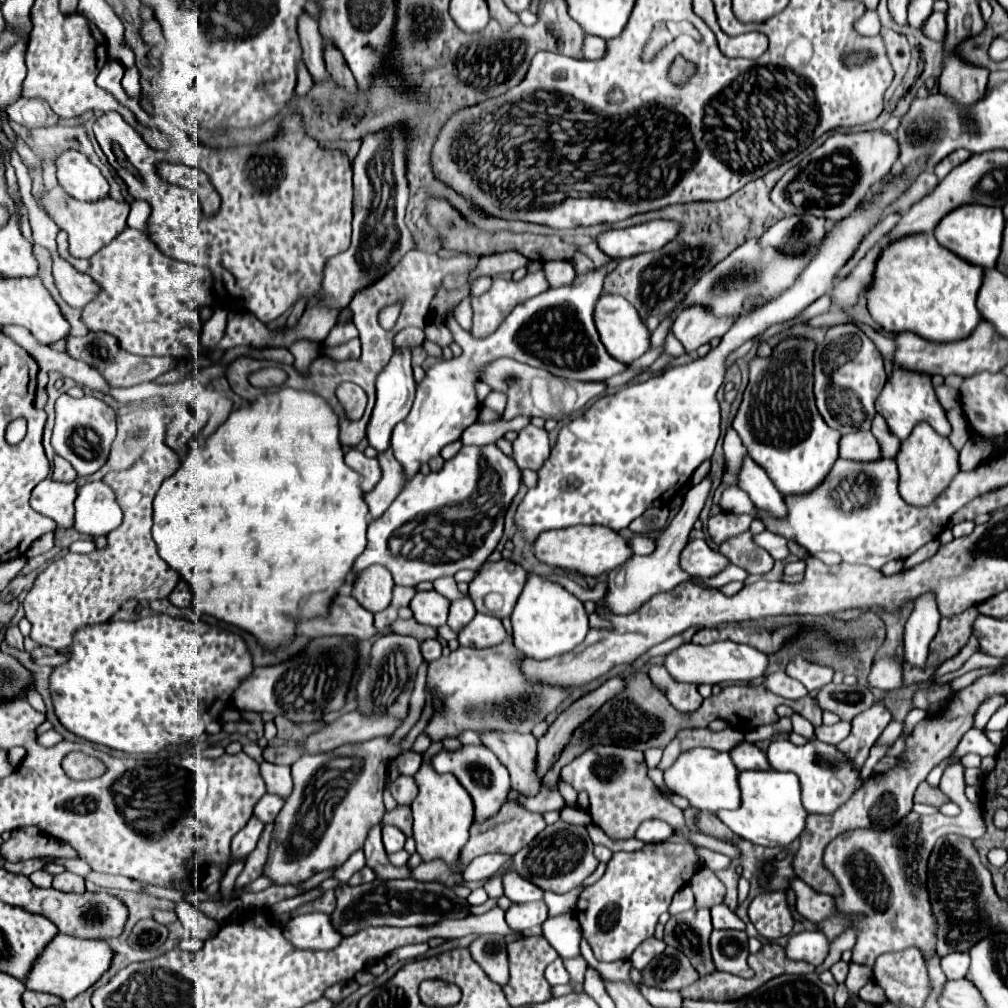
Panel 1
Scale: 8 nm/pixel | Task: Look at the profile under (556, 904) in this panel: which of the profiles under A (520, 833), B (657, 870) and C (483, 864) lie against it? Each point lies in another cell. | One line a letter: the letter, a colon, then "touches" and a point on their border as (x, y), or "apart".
A: apart
B: touches (577, 899)
C: apart

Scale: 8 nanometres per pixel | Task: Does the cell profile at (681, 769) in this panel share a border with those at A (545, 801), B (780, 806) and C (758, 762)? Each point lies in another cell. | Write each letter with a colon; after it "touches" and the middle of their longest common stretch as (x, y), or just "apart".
A: apart
B: touches (739, 796)
C: touches (733, 762)

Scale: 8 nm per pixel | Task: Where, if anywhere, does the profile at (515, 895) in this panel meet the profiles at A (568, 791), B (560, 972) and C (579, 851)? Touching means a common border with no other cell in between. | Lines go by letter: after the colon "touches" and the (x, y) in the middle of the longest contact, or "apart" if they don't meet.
A: apart
B: apart
C: touches (528, 880)

